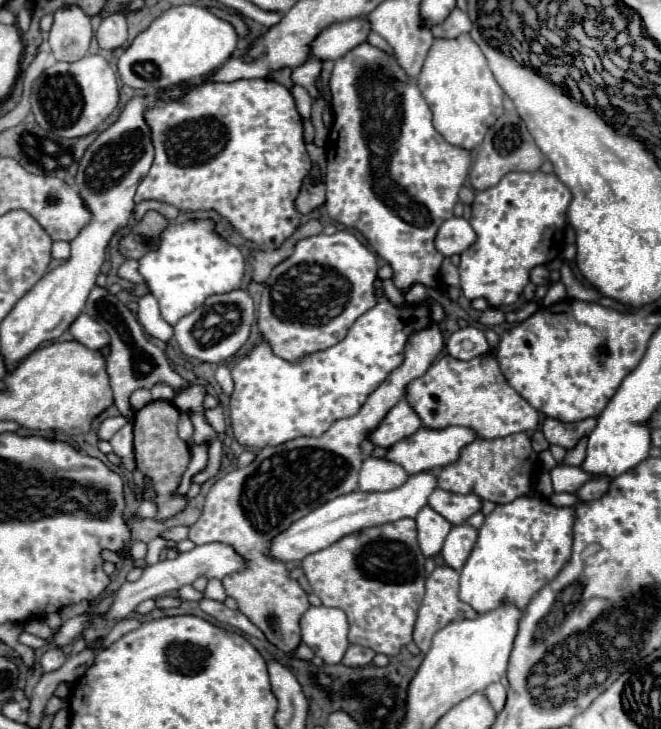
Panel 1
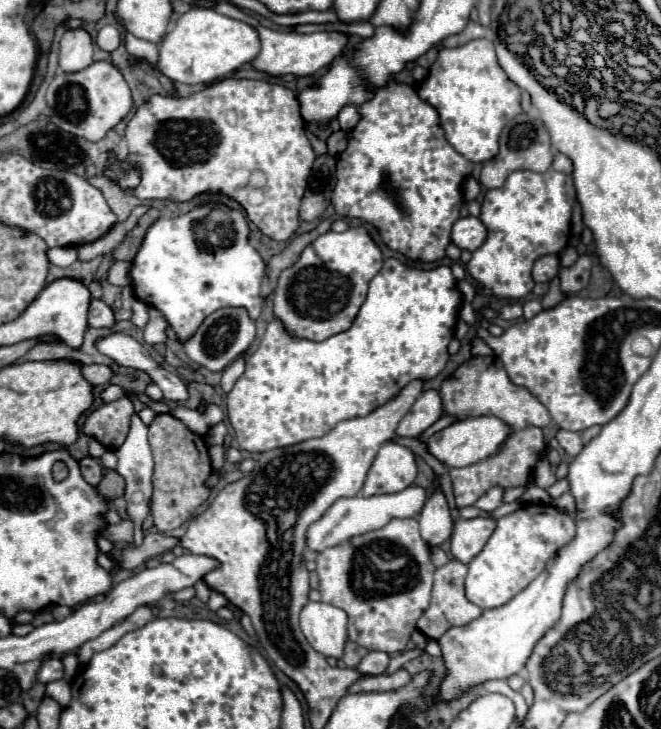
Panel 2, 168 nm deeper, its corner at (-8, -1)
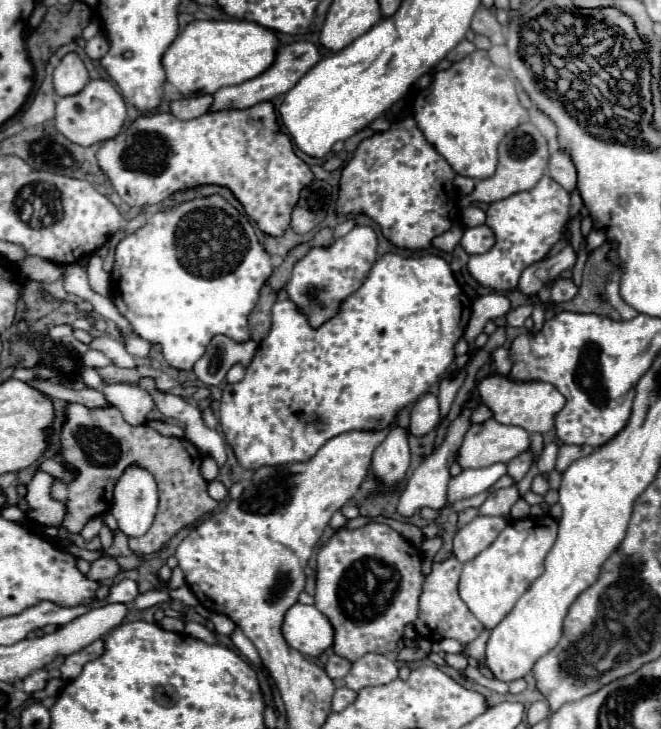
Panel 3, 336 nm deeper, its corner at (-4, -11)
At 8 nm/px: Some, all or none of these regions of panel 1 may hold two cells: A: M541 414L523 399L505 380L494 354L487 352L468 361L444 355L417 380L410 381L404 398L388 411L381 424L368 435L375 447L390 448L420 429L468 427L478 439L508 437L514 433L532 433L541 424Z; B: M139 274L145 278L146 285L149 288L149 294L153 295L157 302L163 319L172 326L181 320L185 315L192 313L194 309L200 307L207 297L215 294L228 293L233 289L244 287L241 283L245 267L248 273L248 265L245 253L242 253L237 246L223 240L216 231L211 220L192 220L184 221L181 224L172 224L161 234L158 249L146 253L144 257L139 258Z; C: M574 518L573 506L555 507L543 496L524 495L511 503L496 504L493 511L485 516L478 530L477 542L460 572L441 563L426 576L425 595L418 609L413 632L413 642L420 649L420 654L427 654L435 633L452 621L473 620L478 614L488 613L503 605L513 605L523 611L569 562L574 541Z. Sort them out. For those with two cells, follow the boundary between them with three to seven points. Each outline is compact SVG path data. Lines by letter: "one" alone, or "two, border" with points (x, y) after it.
A: two, border (404, 397), (414, 412), (422, 426)
B: one
C: two, border (460, 572), (457, 594), (477, 614)

